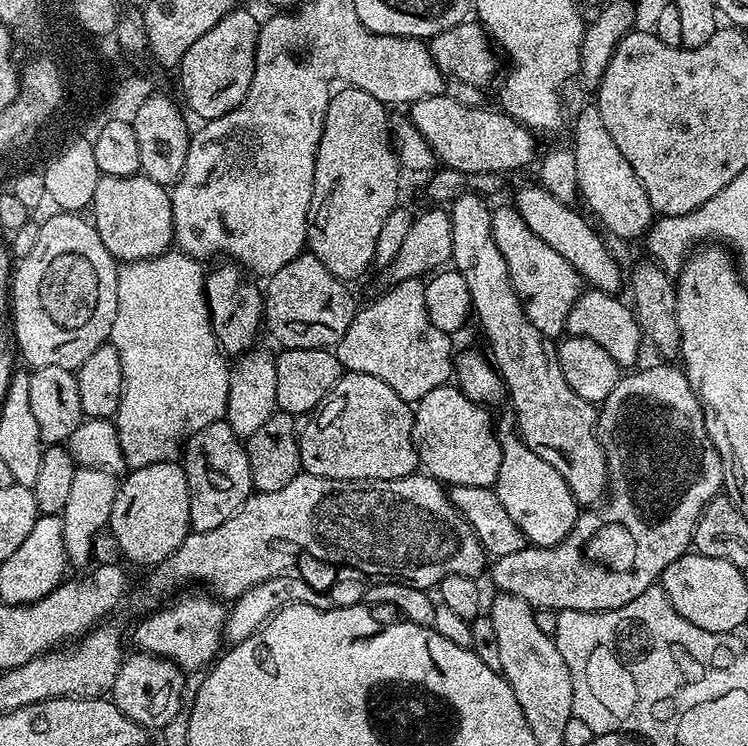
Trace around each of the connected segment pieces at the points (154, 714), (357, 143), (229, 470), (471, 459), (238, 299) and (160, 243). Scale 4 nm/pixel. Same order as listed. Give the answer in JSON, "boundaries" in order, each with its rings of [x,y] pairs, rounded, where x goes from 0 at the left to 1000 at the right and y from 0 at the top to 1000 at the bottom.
{"boundaries":[[[[183,873],[182,879],[172,878],[162,889],[158,909],[152,909],[152,920],[147,929],[150,942],[179,968],[199,979],[218,979],[247,948],[246,906],[247,897],[239,895],[223,881],[205,879],[199,874]]],[[[460,115],[456,123],[445,122],[439,130],[436,158],[430,169],[430,185],[422,197],[420,217],[420,249],[414,260],[412,283],[410,336],[417,339],[441,367],[453,375],[472,378],[492,358],[499,358],[505,330],[505,312],[516,292],[532,277],[535,263],[535,233],[537,224],[525,198],[521,157],[515,135],[489,126],[489,121],[475,115]]],[[[303,562],[287,563],[281,571],[270,571],[270,576],[251,586],[243,602],[243,621],[249,646],[254,651],[258,713],[274,713],[286,710],[286,705],[297,705],[297,700],[318,685],[340,658],[328,591],[317,584]]],[[[603,513],[575,523],[555,543],[551,559],[551,591],[560,626],[595,651],[658,654],[666,641],[672,603],[652,552],[651,546],[630,538]]],[[[294,351],[289,361],[279,363],[273,373],[273,393],[278,401],[278,414],[283,428],[283,445],[294,460],[294,471],[306,479],[316,480],[333,471],[342,456],[342,449],[350,445],[353,432],[353,394],[346,379],[338,378],[320,358],[305,351]]],[[[190,233],[168,239],[135,236],[120,275],[120,294],[136,319],[136,330],[156,351],[199,349],[226,336],[233,327],[226,253]]]]}

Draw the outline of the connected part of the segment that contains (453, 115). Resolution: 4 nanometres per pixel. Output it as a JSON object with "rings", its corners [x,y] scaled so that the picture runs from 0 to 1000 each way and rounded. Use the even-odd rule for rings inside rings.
{"rings":[[[598,126],[564,131],[555,135],[549,145],[548,162],[592,224],[619,232],[678,233],[676,231],[690,231],[694,225],[703,224],[711,213],[718,213],[718,184],[713,173],[693,165],[686,155],[678,155],[671,147],[656,150],[652,142],[634,145],[618,141]]]}

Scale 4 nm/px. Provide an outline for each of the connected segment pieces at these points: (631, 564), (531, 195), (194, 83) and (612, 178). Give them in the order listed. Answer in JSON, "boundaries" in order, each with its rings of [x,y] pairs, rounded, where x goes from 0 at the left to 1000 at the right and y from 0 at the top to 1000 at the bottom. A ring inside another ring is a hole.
{"boundaries":[[[[882,487],[888,488],[872,488],[868,493],[858,495],[857,499],[845,496],[830,503],[829,511],[821,517],[821,523],[816,523],[813,532],[801,543],[797,560],[797,584],[802,590],[813,626],[810,669],[785,684],[777,685],[759,718],[743,731],[738,733],[706,732],[701,737],[691,737],[687,743],[662,747],[656,752],[655,767],[658,761],[658,777],[664,783],[662,787],[667,792],[698,802],[718,818],[737,818],[742,822],[755,820],[757,818],[773,818],[774,820],[826,818],[832,812],[848,807],[848,802],[853,802],[853,796],[858,796],[865,788],[873,787],[886,773],[890,759],[896,759],[896,753],[901,753],[908,745],[916,744],[926,733],[925,717],[933,705],[933,694],[941,688],[947,674],[957,665],[964,664],[968,651],[968,626],[955,592],[949,592],[949,582],[944,576],[944,566],[941,564],[941,547],[936,542],[936,535],[930,532],[929,523],[922,517],[920,503],[908,492],[897,493],[893,489],[897,487]]],[[[717,244],[691,260],[687,277],[690,286],[703,298],[703,303],[709,303],[709,308],[714,308],[714,314],[725,319],[730,330],[735,330],[735,335],[751,340],[751,346],[757,346],[757,351],[767,357],[782,382],[790,383],[798,391],[828,393],[829,354],[818,345],[817,335],[807,328],[806,319],[786,302],[783,291],[774,290],[763,275],[746,271],[741,260],[735,260]]],[[[317,8],[303,16],[291,29],[249,67],[241,79],[241,123],[246,127],[245,138],[251,138],[250,149],[263,155],[263,162],[290,161],[307,147],[313,147],[329,133],[329,121],[334,121],[334,110],[340,105],[340,83],[342,82],[342,58],[348,44],[348,32],[325,8]]],[[[786,138],[770,158],[765,205],[771,224],[774,264],[781,265],[816,312],[834,322],[857,320],[876,296],[877,283],[869,276],[868,261],[842,217],[837,216],[810,174],[803,149],[795,138]]]]}

